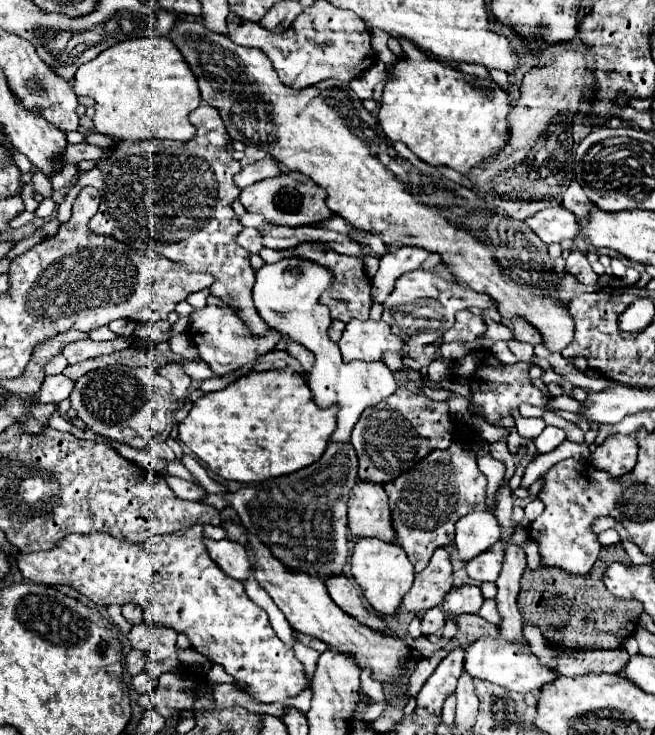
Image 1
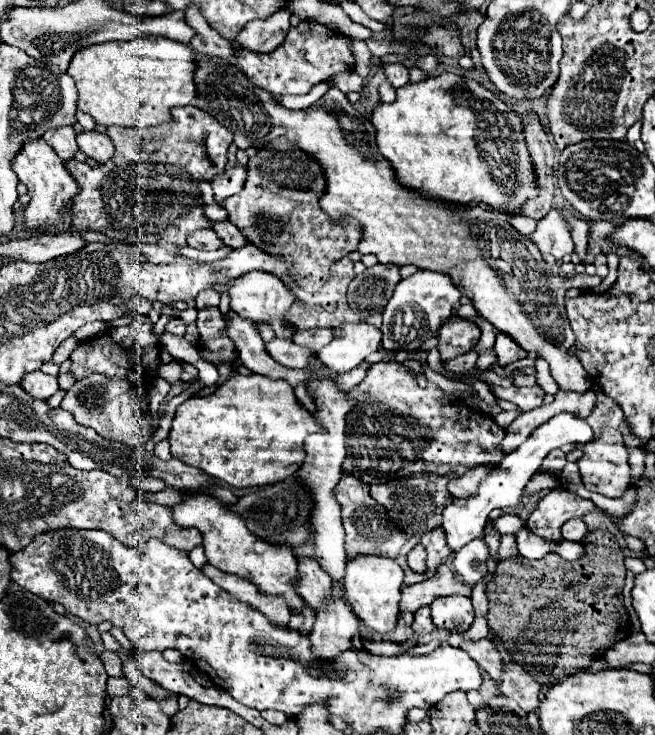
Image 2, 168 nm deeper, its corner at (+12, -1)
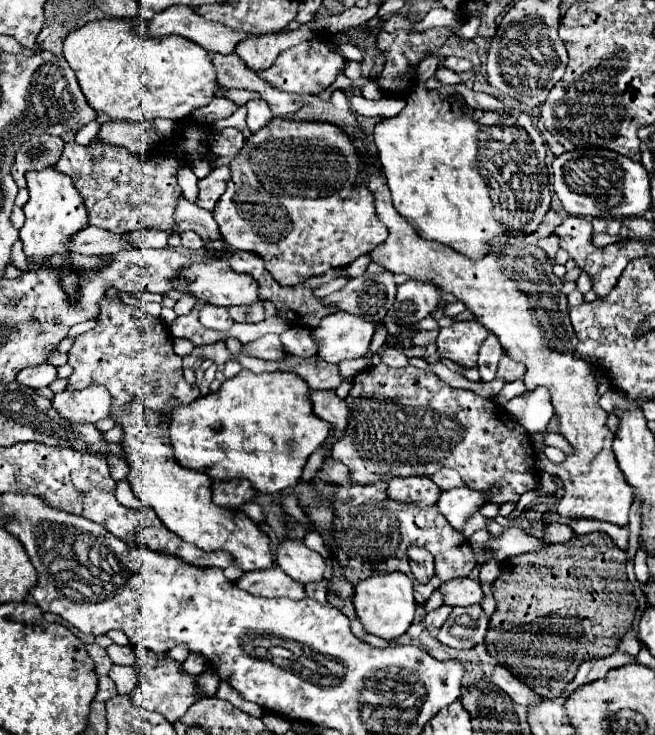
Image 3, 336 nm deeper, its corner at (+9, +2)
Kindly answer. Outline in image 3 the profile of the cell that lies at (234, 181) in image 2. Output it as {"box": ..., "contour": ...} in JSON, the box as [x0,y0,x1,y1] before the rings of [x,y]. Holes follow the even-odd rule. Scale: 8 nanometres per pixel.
{"box":[197,167,231,211],"contour":[[[215,167],[205,179],[199,179],[199,195],[197,195],[197,205],[201,209],[213,211],[215,203],[219,201],[219,197],[225,191],[227,181],[231,179],[231,171],[229,167]]]}

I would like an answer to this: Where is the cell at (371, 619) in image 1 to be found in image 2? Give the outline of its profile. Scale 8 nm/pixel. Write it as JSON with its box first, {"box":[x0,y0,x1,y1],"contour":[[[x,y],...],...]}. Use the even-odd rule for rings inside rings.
{"box":[298,558,332,608],"contour":[[[300,558],[298,560],[298,594],[306,600],[308,606],[322,608],[332,600],[332,578],[320,568],[314,558]]]}

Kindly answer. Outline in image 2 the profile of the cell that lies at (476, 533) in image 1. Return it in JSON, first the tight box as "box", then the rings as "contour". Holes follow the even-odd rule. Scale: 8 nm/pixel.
{"box":[442,412,592,552],"contour":[[[560,412],[556,414],[554,418],[550,418],[546,424],[542,424],[540,428],[536,428],[528,440],[524,444],[520,444],[516,450],[512,450],[510,454],[504,456],[504,460],[500,462],[500,466],[482,480],[480,488],[478,488],[478,494],[472,496],[472,498],[466,498],[466,500],[454,500],[452,504],[448,504],[442,512],[444,516],[444,522],[442,522],[442,528],[446,532],[446,540],[448,540],[448,546],[452,552],[458,552],[462,550],[468,542],[476,540],[476,538],[482,538],[484,536],[484,524],[488,520],[488,514],[494,510],[494,508],[507,508],[517,506],[526,490],[526,484],[530,480],[532,474],[536,474],[536,470],[540,470],[542,466],[542,458],[554,450],[554,448],[562,448],[566,444],[572,444],[572,442],[590,442],[592,440],[592,428],[588,426],[588,422],[572,412]]]}

